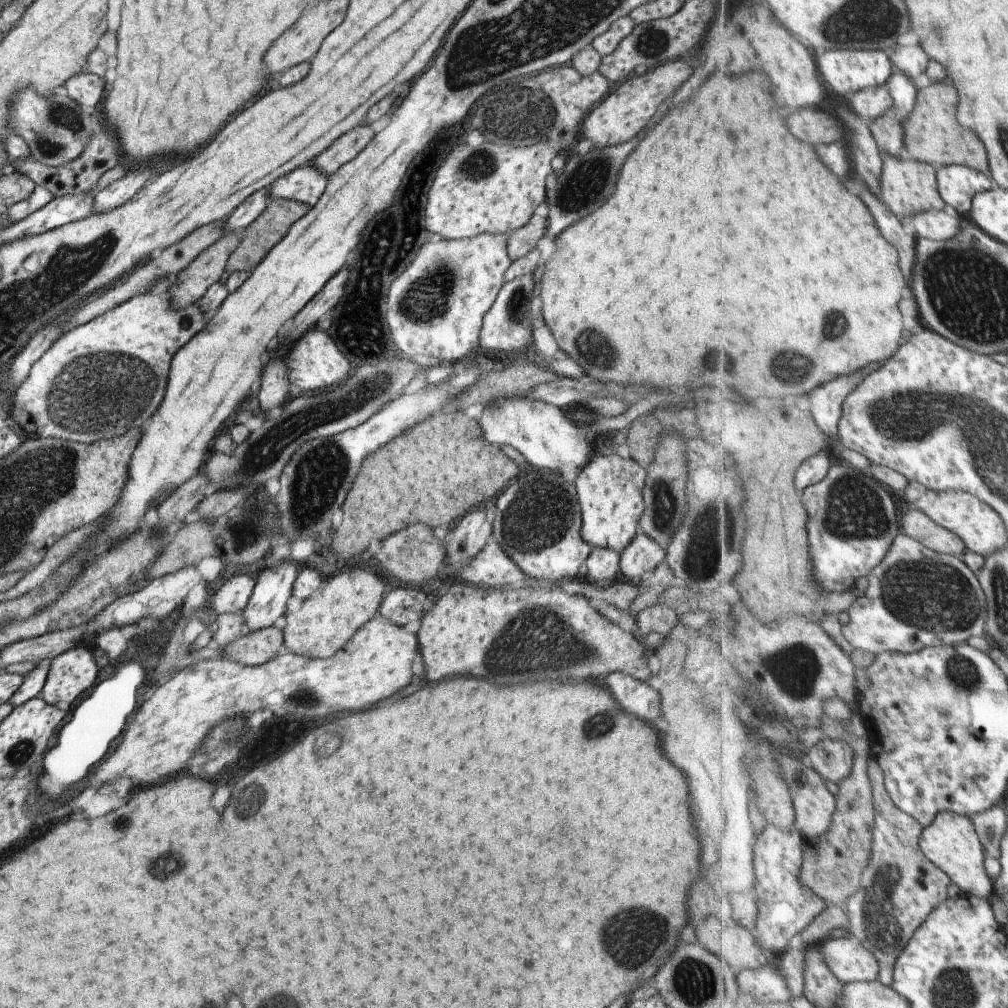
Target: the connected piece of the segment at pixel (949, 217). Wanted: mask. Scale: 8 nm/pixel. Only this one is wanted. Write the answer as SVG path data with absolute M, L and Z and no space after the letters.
M950 206L945 209L934 209L928 215L911 217L906 219L906 222L913 228L916 237L926 236L937 241L955 238L964 227L961 226L959 212Z

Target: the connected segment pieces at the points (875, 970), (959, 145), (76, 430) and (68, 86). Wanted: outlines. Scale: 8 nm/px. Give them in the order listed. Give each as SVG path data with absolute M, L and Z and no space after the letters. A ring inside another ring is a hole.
M853 936L829 938L819 945L827 966L843 983L873 982L879 977L879 962Z
M949 79L939 84L927 81L922 85L911 116L903 122L906 153L919 162L931 164L936 171L951 165L967 165L981 172L991 170L985 144L977 138L975 132L963 128L959 122L959 101L959 91ZM969 134L973 134L971 140Z
M148 292L137 294L118 304L115 308L104 312L99 316L95 316L73 328L69 328L67 332L59 335L59 338L45 350L39 358L33 362L25 380L21 382L19 388L13 396L13 406L9 410L9 416L13 420L13 424L21 430L27 438L57 438L65 441L73 441L76 443L91 444L101 440L108 440L125 434L131 428L139 428L141 424L145 424L145 420L155 412L155 406L161 402L163 390L165 390L165 376L167 376L167 368L173 356L180 350L192 337L206 324L205 316L198 310L197 304L190 305L184 310L172 310L168 302L168 292Z
M73 74L63 82L65 92L80 106L93 108L103 92L103 80L95 74Z

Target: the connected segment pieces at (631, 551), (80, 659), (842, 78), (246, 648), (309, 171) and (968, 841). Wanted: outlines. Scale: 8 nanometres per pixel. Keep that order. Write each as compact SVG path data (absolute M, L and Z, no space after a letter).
M637 532L633 541L618 553L619 570L631 582L638 582L643 572L653 570L663 562L664 554L663 548L657 542Z
M74 647L51 659L41 688L41 698L50 705L75 702L79 694L95 684L97 666L93 654Z
M830 50L817 55L818 70L831 94L849 98L869 87L887 84L893 74L893 64L884 50Z
M273 626L247 630L233 642L218 648L216 656L242 665L257 666L282 652L282 642L282 630Z
M312 162L277 178L268 187L269 201L286 199L307 207L313 207L325 191L327 178L317 171Z
M941 812L937 814L933 824L924 827L924 834L920 840L925 856L933 864L937 864L949 878L961 888L961 893L979 898L994 898L995 883L991 882L985 870L986 852L981 844L980 834L969 816L961 816L955 812Z

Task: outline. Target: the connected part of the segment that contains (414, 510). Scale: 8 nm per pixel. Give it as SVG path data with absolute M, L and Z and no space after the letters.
M459 412L435 414L363 462L341 504L343 520L337 533L347 536L351 548L361 552L372 540L384 540L417 522L429 528L449 524L469 506L495 496L509 482L509 476L515 476L513 466L497 446L483 440L475 420Z

